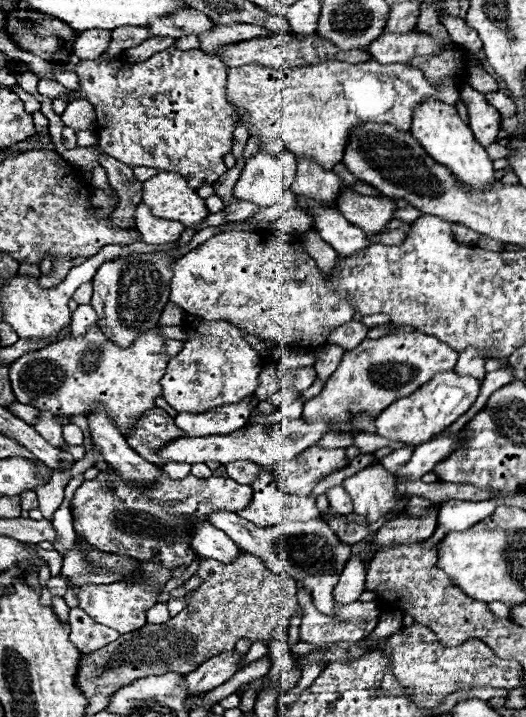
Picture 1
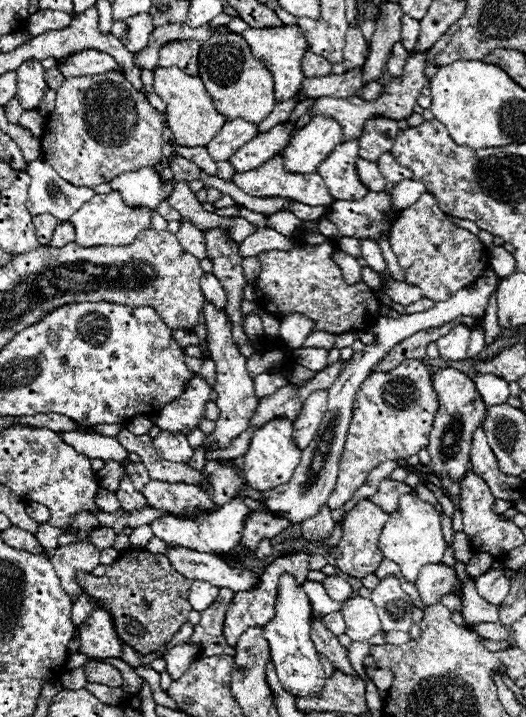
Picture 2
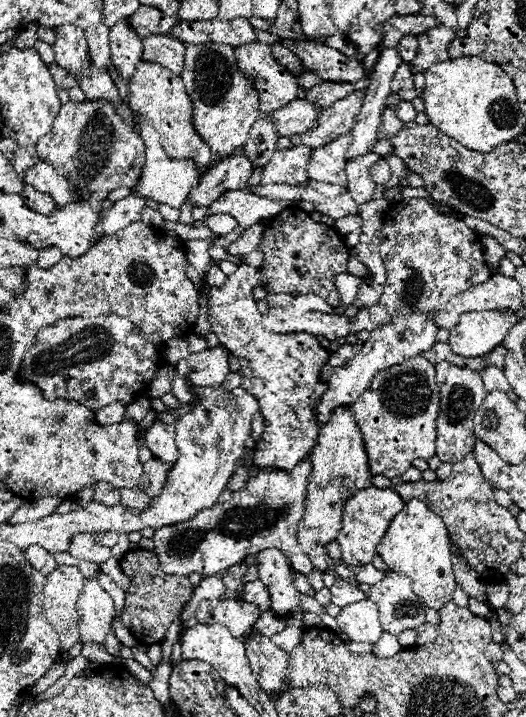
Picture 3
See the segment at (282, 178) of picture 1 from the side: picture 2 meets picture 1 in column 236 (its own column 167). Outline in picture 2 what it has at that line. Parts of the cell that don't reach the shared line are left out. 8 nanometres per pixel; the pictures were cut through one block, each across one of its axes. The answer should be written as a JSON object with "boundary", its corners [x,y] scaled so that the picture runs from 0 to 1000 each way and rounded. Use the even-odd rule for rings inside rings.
{"boundary":[[[278,232],[243,245],[221,245],[209,254],[209,262],[228,268],[232,279],[243,287],[278,287],[285,293],[297,293],[300,285],[327,271],[331,257],[335,251],[308,254],[293,232]]]}

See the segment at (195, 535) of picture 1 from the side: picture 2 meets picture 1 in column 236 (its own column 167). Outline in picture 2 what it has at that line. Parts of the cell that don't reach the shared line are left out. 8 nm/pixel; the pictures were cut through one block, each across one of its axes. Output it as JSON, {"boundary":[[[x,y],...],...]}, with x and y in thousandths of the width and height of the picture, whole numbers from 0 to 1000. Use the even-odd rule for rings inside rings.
{"boundary":[[[319,767],[316,770],[327,789],[365,809],[392,809],[414,820],[437,820],[441,826],[479,823],[490,815],[490,801],[479,795],[437,792],[422,778],[373,770],[373,767]]]}

